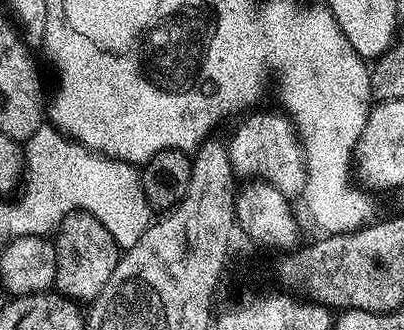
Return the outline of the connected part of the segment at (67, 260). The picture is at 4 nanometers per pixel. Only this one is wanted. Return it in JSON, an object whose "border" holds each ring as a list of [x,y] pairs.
{"border":[[[72,213],[66,215],[59,224],[53,242],[57,257],[55,287],[59,294],[76,301],[96,299],[109,281],[113,269],[119,264],[121,254],[121,248],[115,244],[115,239],[109,233],[107,226],[96,215]]]}

